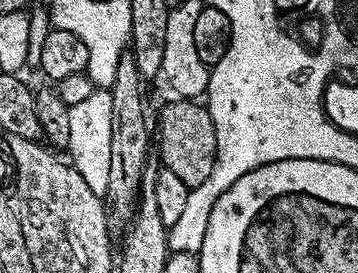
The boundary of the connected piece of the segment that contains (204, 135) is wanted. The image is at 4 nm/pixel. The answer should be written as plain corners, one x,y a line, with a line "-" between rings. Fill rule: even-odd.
171,100
160,110
160,119
154,122
154,138
160,141
159,165
176,173
189,188
202,184
210,176
216,159
214,120
207,105
196,100

